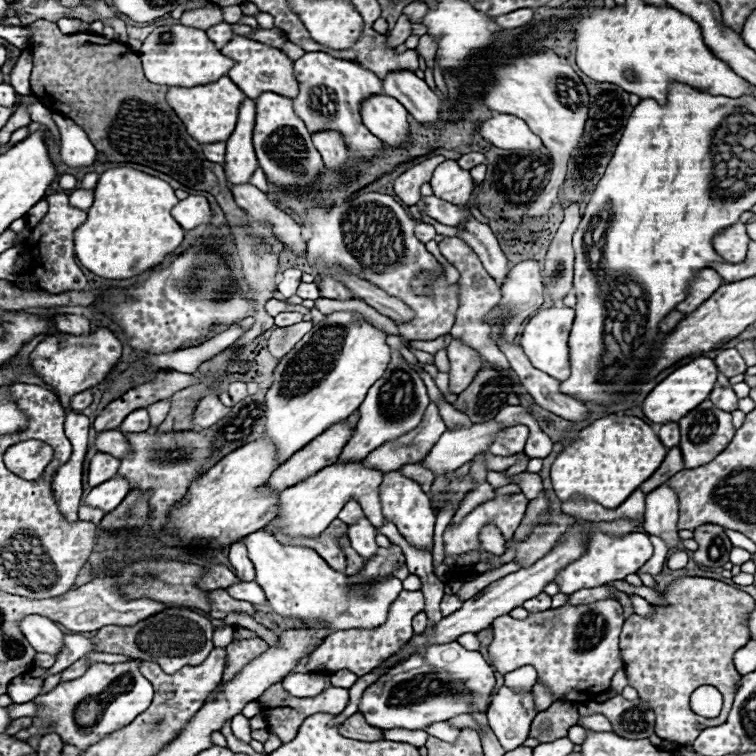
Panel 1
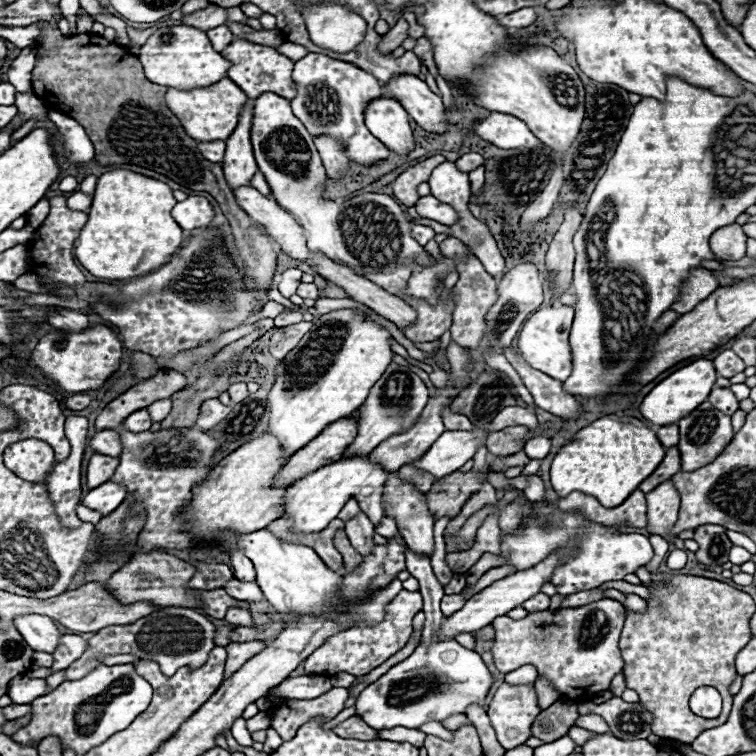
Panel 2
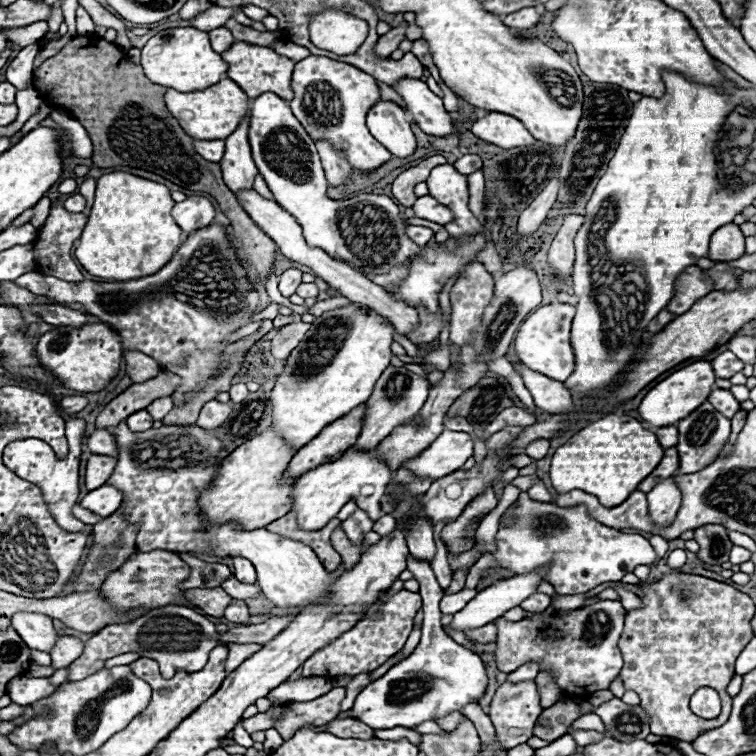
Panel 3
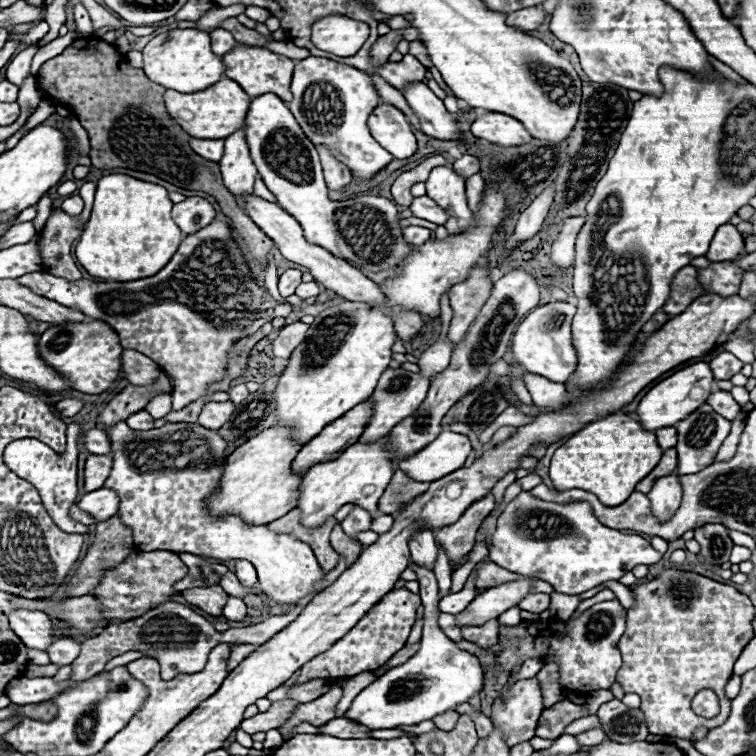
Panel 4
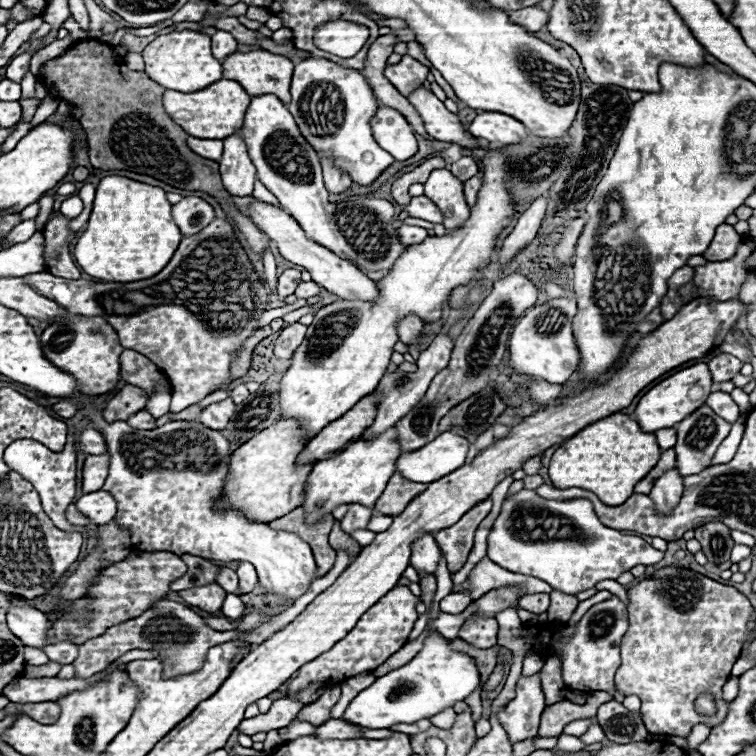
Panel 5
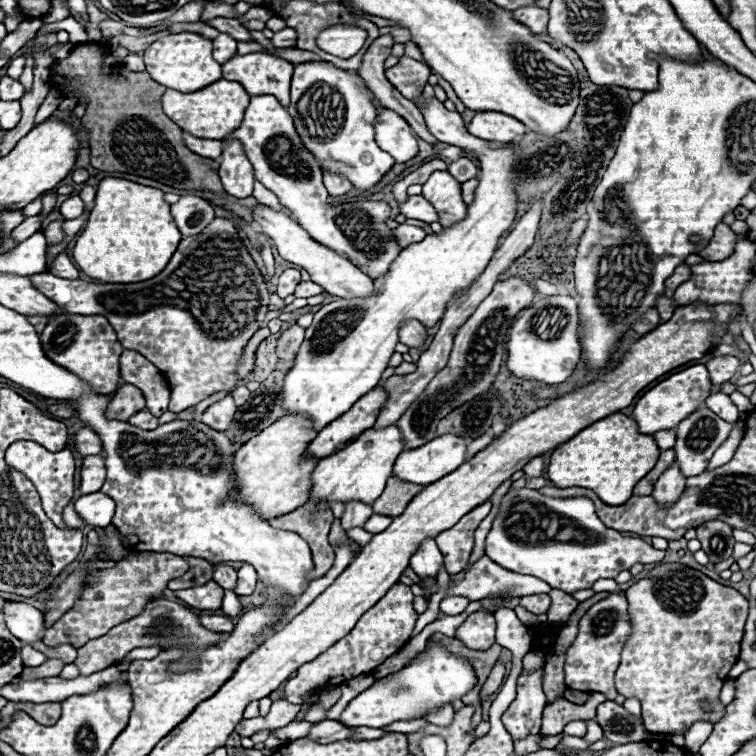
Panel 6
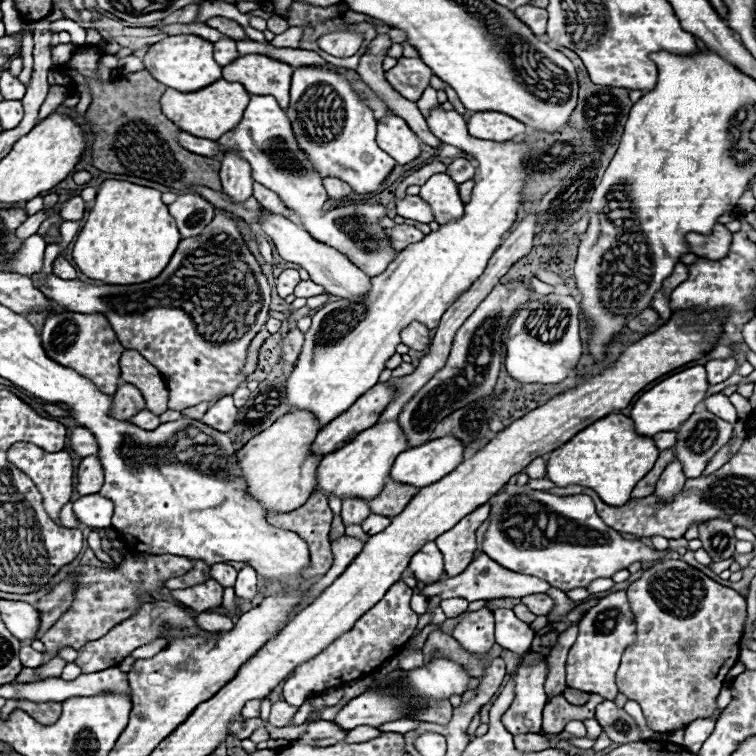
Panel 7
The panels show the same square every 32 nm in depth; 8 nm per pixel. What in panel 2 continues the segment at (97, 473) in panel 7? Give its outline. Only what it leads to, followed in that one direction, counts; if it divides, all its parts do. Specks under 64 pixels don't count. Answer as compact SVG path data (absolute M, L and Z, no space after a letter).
M94 454L88 462L88 470L86 470L86 484L92 490L94 486L100 486L104 482L108 482L114 474L118 466L118 458L112 456L104 456L104 454Z

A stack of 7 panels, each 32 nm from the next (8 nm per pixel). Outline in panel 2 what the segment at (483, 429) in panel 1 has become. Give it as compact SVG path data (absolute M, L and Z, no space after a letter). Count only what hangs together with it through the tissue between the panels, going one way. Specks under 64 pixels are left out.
M478 428L474 432L466 430L446 430L432 446L430 450L418 458L416 462L410 462L410 466L416 466L422 472L432 474L436 480L452 474L464 462L468 462L478 444L486 444L488 432L484 428Z

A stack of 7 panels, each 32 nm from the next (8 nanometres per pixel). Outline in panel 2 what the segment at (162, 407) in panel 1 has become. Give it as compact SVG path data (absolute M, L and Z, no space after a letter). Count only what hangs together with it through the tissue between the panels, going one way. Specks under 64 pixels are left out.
M162 398L160 402L154 402L152 406L148 406L146 410L150 412L152 422L162 422L166 418L166 414L170 412L170 408L172 408L172 400L170 398Z

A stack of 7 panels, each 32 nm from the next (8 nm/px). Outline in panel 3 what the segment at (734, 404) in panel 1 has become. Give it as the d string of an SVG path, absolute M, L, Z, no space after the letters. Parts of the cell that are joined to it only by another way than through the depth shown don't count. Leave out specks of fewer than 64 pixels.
M714 390L708 396L708 402L714 406L714 410L720 410L726 418L734 418L734 414L740 410L740 404L734 400L730 390Z

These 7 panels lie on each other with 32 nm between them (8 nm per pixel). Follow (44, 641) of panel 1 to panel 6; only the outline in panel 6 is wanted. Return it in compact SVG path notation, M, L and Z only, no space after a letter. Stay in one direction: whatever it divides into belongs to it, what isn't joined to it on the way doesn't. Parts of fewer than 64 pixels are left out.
M6 602L4 604L4 620L8 630L26 644L34 644L42 640L44 618L42 612L26 602Z

